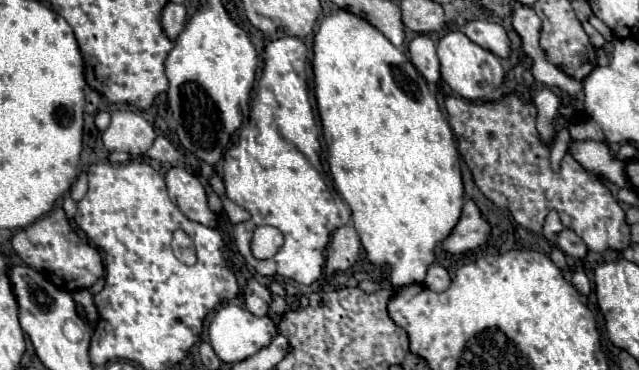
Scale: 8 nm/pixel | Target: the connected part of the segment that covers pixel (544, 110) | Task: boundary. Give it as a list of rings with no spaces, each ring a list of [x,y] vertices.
[[[540,88],[540,90],[534,92],[532,102],[538,108],[538,132],[540,132],[540,138],[544,142],[552,144],[552,140],[556,136],[556,132],[554,132],[554,116],[558,114],[560,100],[550,88]]]

